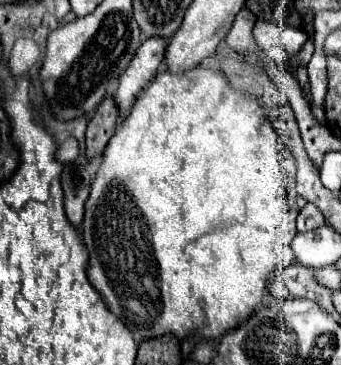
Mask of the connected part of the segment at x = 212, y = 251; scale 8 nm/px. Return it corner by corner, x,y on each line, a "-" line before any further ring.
197,65
197,67
193,67
193,69
189,69
189,71
183,71
183,73
171,73
169,69
159,69
157,75
151,79
151,83
149,83
147,87
143,87
143,91
135,97
135,101
133,101
131,109
127,111
125,119
117,125
113,137
109,139
107,149
103,151
103,161
101,161
99,171
97,171
97,175
95,175
95,179
93,179
93,185
91,185
91,195
89,195
87,203
85,203
83,239
85,239
85,245
87,245
87,249
89,249
89,281
91,281
93,285
97,285
97,291
101,291
101,295
105,297
109,309
133,331
137,343
141,343
141,339
151,339
151,337
157,337
157,335
163,335
163,333
173,333
173,335
177,335
179,339
185,339
187,335
201,335
203,339
219,339
219,337
225,335
229,329
237,327
245,317
251,315
251,311
255,311
255,309
263,303
263,297
265,297
265,291
267,291
267,287
265,287
265,285
267,285
267,279
269,279
271,273
275,273
275,269
277,269
277,265
279,265
279,259
275,257
274,253
274,243
275,250
280,249
278,248
279,246
276,246
276,241
278,241
277,238
281,235
281,226
296,226
298,209
295,209
295,197
297,197
297,193
295,193
295,183
297,183
297,161
295,161
293,157
283,157
283,167
281,167
281,145
279,145
279,141
277,141
275,127
273,127
273,123
267,119
265,109
263,109
263,105
261,105
261,101
259,101
257,97
253,97
253,95
247,93
245,89
233,87
231,79
229,79
225,73
221,73
221,71
213,69
213,67
207,67
207,65

